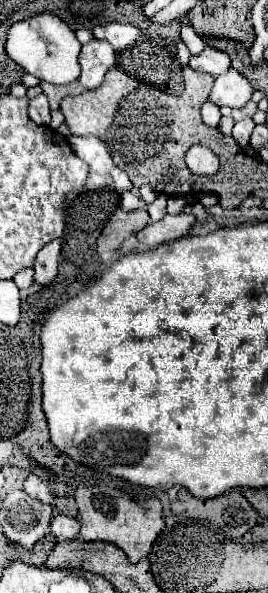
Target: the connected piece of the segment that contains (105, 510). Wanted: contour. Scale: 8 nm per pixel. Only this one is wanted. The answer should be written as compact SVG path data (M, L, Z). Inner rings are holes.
M84 486L76 488L76 502L80 510L82 530L80 536L84 540L102 540L120 546L130 562L140 562L152 548L156 536L164 528L162 520L162 504L158 498L148 498L142 502L130 500L122 490L112 486Z

